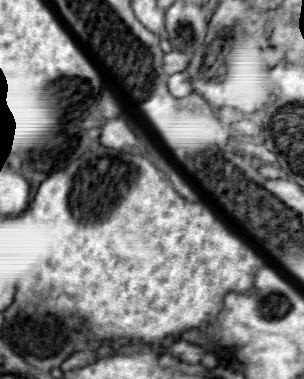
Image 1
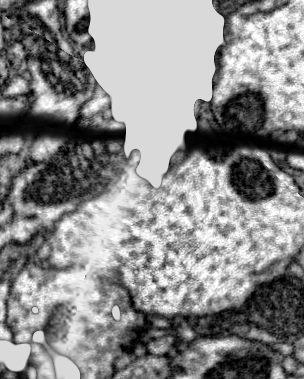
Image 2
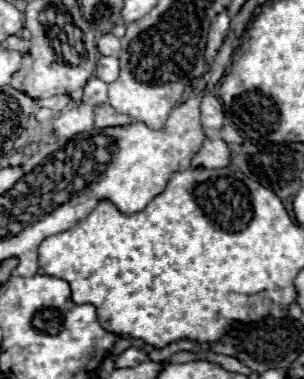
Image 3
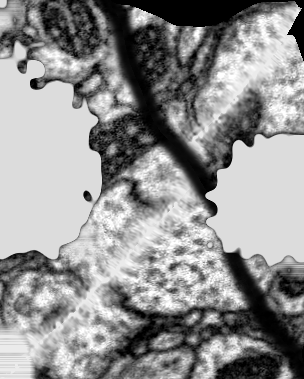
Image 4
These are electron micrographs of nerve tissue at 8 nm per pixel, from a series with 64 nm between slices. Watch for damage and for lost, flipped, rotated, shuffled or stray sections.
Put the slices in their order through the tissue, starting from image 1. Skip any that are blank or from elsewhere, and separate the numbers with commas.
1, 3, 4, 2

